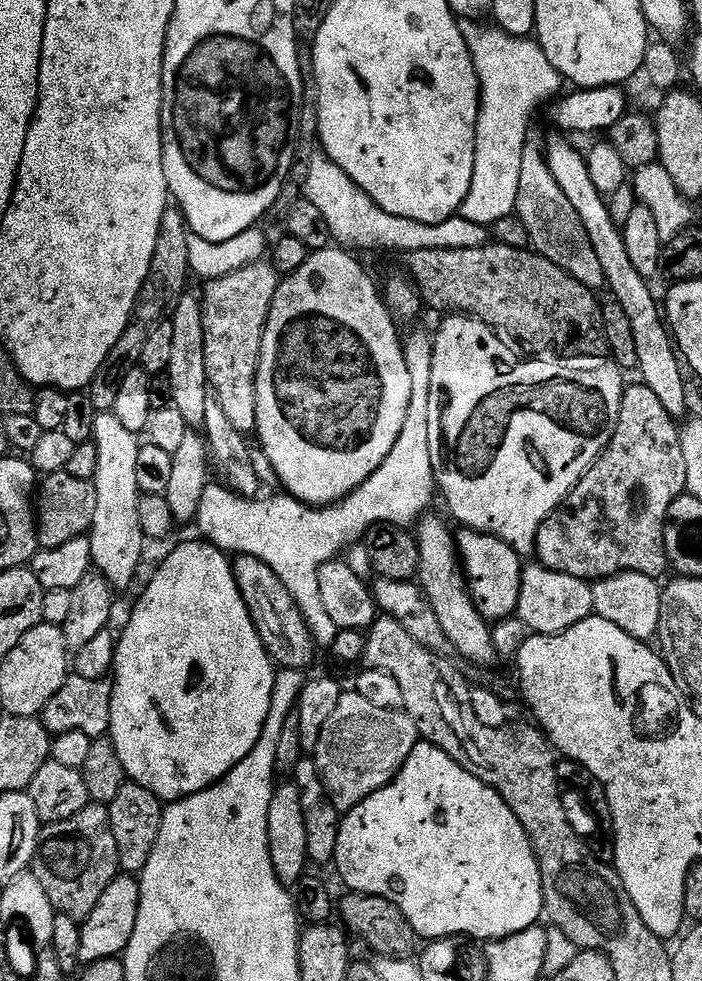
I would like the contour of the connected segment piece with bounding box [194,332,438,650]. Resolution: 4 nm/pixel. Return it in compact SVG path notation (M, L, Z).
M424 332L403 337L406 370L410 370L410 410L406 410L402 434L398 434L398 442L394 442L394 450L386 454L382 466L378 466L362 486L352 489L339 502L331 506L309 506L287 494L272 496L269 500L245 498L228 491L218 482L209 483L202 494L202 502L198 502L194 524L200 527L204 535L201 537L225 554L253 556L266 562L292 595L312 639L321 649L331 649L338 631L334 622L330 622L330 614L326 614L326 606L322 606L322 596L318 594L318 570L321 566L363 541L376 525L401 529L415 525L431 509L428 507L432 504L432 495L437 495L428 441L432 342L433 337Z

